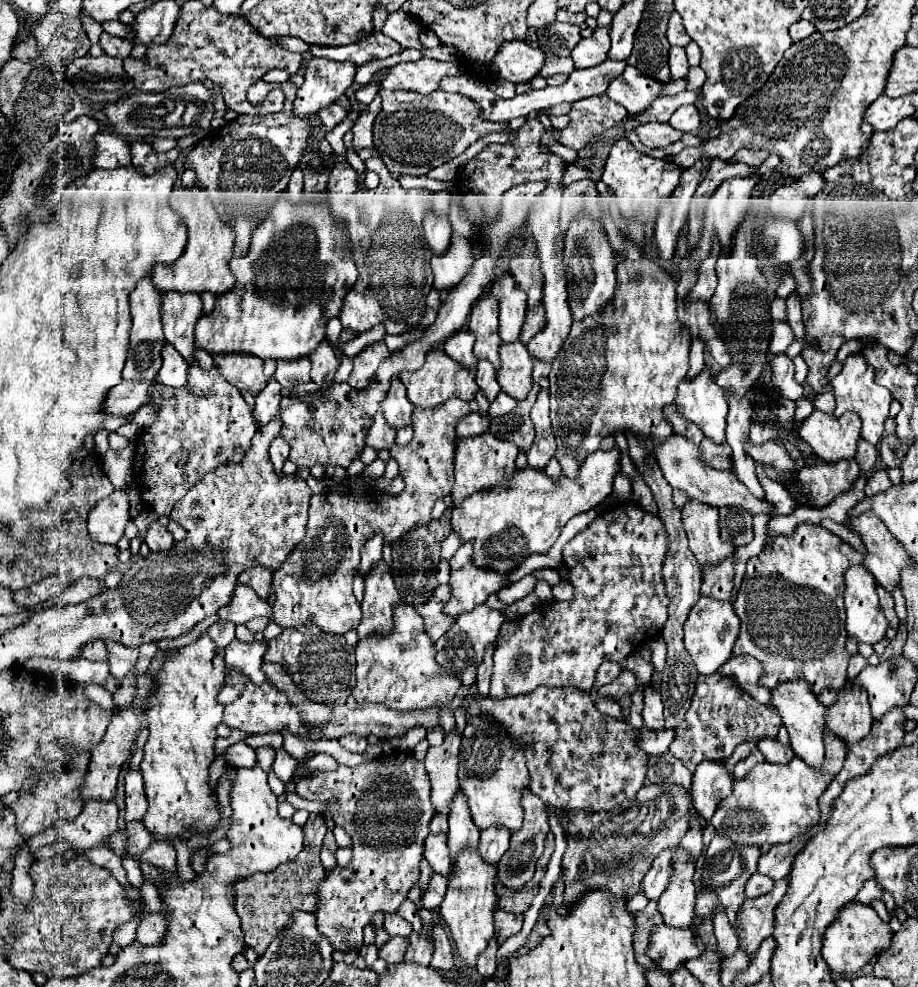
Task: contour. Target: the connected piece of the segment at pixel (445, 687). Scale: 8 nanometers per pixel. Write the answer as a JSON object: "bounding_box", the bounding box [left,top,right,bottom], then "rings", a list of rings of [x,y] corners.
{"bounding_box":[353,606,461,710],"rings":[[[395,606],[391,634],[375,634],[359,640],[355,654],[357,686],[353,688],[353,698],[357,702],[385,704],[395,710],[431,708],[433,704],[453,700],[461,686],[461,680],[455,674],[449,674],[435,662],[435,642],[427,636],[423,620],[413,606]]]}

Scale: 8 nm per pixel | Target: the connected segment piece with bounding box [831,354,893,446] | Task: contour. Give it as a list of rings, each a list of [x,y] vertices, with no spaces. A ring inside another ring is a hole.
[[[857,354],[857,356],[849,356],[843,362],[843,370],[831,380],[831,384],[833,384],[833,392],[835,392],[835,402],[837,402],[835,414],[843,416],[847,410],[855,412],[863,422],[861,438],[867,440],[869,444],[877,446],[883,436],[883,422],[889,416],[889,406],[891,406],[893,398],[891,398],[891,392],[887,388],[875,384],[873,378],[875,378],[875,370],[865,364],[861,354]]]

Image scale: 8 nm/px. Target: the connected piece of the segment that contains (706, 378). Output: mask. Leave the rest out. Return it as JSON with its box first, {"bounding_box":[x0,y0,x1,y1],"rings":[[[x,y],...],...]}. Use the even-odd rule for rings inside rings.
{"bounding_box":[675,367,727,444],"rings":[[[704,367],[693,380],[684,379],[679,384],[675,404],[677,412],[697,424],[707,438],[717,444],[725,442],[727,400],[723,388],[715,383],[710,368]]]}

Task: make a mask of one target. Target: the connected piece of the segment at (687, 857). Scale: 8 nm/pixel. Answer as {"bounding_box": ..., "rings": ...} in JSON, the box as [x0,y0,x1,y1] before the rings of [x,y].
{"bounding_box":[657,846,695,928],"rings":[[[679,846],[673,854],[673,872],[669,876],[667,890],[661,894],[657,906],[663,916],[663,922],[673,928],[687,928],[693,922],[695,908],[695,860],[693,856]]]}

